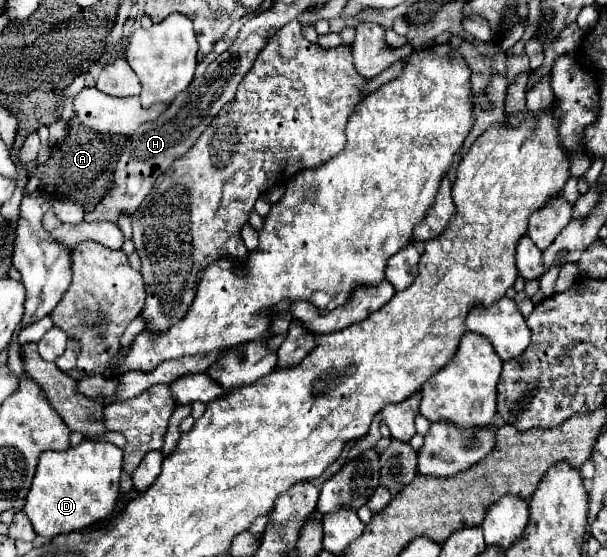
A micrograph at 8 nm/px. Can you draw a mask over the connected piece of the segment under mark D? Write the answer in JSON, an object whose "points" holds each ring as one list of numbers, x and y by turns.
{"points":[[83,441,67,451,45,451,39,459,33,485,23,507,35,533,41,537,57,537,109,517,119,497,123,451,107,441]]}

